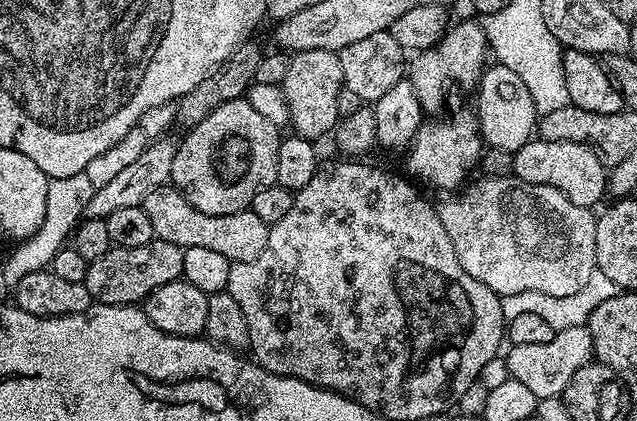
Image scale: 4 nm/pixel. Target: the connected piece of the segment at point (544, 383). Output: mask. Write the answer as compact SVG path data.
M565 326L562 332L561 329L554 331L551 342L534 342L531 346L514 344L508 350L510 352L506 351L503 359L511 379L515 382L523 382L523 386L527 386L527 390L531 390L531 394L535 394L538 400L561 396L567 382L571 382L571 374L575 374L575 370L579 370L594 359L593 344L589 340L588 327L585 326Z

